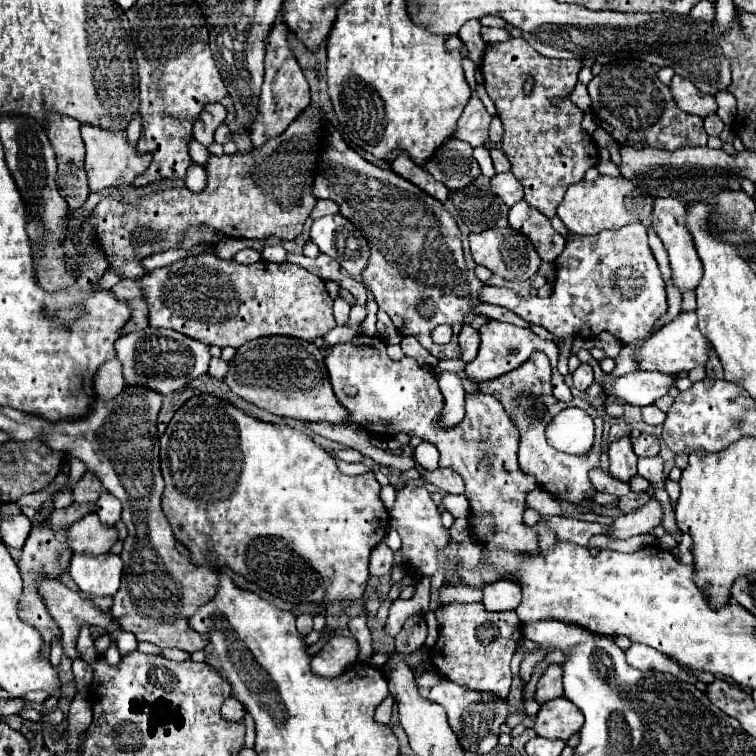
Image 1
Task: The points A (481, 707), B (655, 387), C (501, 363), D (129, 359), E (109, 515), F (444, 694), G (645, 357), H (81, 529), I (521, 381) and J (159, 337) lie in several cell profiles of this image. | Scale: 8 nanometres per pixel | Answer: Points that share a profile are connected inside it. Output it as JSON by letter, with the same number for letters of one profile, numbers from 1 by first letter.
{"A":1,"B":2,"C":3,"D":4,"E":5,"F":1,"G":6,"H":7,"I":8,"J":4}

